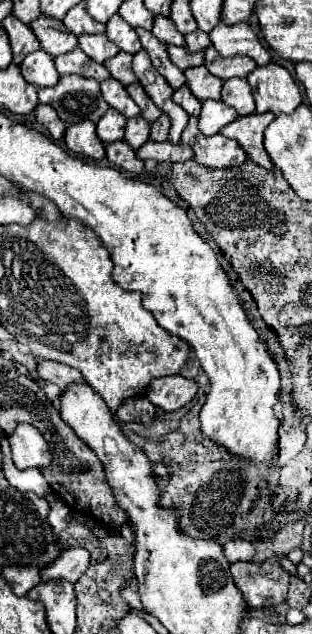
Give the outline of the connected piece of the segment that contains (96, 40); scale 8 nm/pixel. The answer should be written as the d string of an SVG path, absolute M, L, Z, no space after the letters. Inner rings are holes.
M80 34L78 48L84 50L96 62L106 62L108 58L120 52L120 48L114 42L110 42L104 34Z

